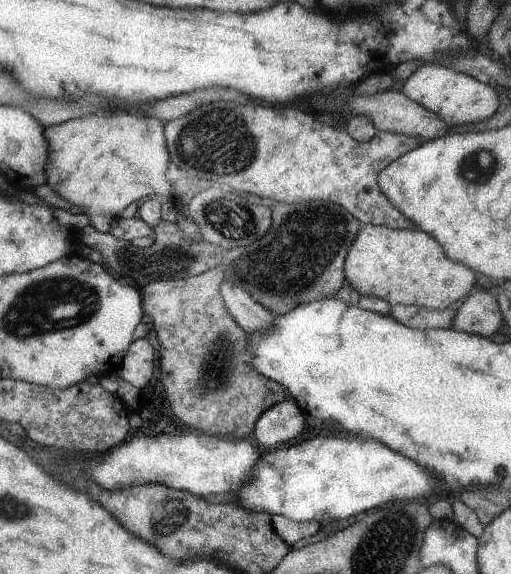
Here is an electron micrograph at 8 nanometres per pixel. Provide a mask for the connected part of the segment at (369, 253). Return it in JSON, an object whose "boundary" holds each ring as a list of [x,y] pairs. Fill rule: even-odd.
{"boundary":[[[362,225],[346,253],[344,271],[345,282],[360,296],[381,298],[388,304],[412,304],[434,310],[444,310],[476,284],[476,276],[470,268],[448,260],[432,238],[415,228]]]}

